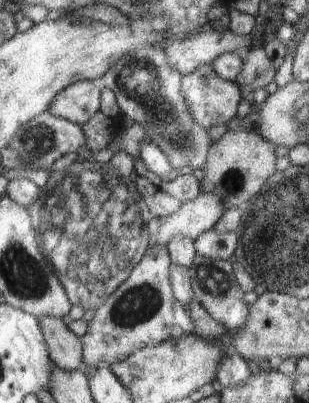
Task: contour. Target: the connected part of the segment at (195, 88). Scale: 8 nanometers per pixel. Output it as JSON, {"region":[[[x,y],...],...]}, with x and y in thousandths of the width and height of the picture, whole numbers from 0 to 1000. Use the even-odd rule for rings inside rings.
{"region":[[[676,159],[641,166],[618,186],[589,189],[586,228],[618,285],[615,298],[676,325],[693,310],[738,308],[767,285],[783,221],[764,201],[744,203],[712,191]]]}

